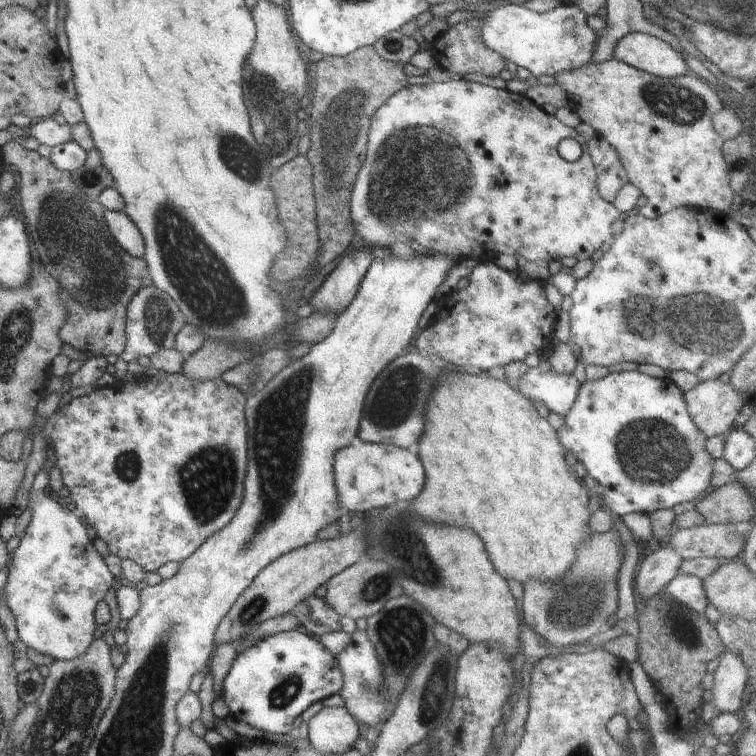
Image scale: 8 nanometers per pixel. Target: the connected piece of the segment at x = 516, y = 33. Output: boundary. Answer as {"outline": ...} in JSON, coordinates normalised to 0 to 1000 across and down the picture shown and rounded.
{"outline":[[[745,3],[738,11],[720,17],[704,16],[693,7],[663,7],[656,8],[652,13],[644,11],[642,15],[642,25],[638,26],[638,34],[635,34],[635,50],[640,61],[661,71],[667,79],[673,79],[685,89],[693,89],[701,95],[704,103],[718,99],[733,102],[733,98],[741,98],[741,95],[770,90],[784,75],[792,44],[787,44],[776,34],[776,24],[763,7]]]}

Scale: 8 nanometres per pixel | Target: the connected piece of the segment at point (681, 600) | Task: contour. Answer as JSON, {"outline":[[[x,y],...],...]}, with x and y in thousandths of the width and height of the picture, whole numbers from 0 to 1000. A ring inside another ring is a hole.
{"outline":[[[913,759],[894,761],[881,775],[877,786],[886,796],[907,802],[910,807],[915,807],[923,815],[933,812],[937,796],[934,795],[931,778],[929,778],[929,766],[923,762],[914,762]]]}

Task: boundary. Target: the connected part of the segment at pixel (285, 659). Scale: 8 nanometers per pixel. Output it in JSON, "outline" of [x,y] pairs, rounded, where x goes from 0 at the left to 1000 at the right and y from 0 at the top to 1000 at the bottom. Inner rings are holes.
{"outline":[[[390,832],[352,841],[341,847],[341,852],[325,857],[320,865],[313,865],[295,905],[294,922],[306,947],[352,970],[380,975],[389,968],[389,952],[413,931],[450,918],[455,907],[455,897],[446,870],[429,857],[422,844],[409,841],[399,832]]]}

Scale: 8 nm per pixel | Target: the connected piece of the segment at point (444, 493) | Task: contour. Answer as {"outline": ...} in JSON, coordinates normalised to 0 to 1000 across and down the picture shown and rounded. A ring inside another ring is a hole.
{"outline":[[[606,489],[603,495],[593,495],[582,503],[579,513],[574,516],[569,532],[566,532],[566,548],[563,550],[563,558],[561,558],[561,579],[556,579],[553,590],[549,593],[556,611],[563,622],[563,640],[558,646],[556,655],[548,660],[542,667],[538,667],[537,675],[545,680],[545,685],[553,685],[558,688],[561,693],[563,690],[571,690],[571,693],[582,693],[582,696],[614,696],[619,701],[627,701],[638,717],[643,720],[643,730],[648,733],[648,742],[653,749],[653,753],[661,762],[667,763],[667,767],[683,767],[693,775],[693,770],[698,770],[698,765],[722,765],[722,767],[733,767],[738,762],[743,762],[751,749],[762,741],[762,722],[767,714],[772,714],[775,709],[783,712],[784,702],[782,702],[778,685],[780,685],[780,677],[775,672],[778,667],[778,656],[770,646],[770,640],[754,627],[751,616],[749,616],[749,601],[750,597],[743,593],[741,587],[741,579],[738,579],[738,571],[726,561],[724,553],[717,553],[712,548],[712,542],[708,537],[685,519],[681,513],[677,513],[669,505],[669,501],[661,503],[661,500],[653,500],[653,497],[646,497],[646,495],[624,495],[616,493],[612,489]]]}

